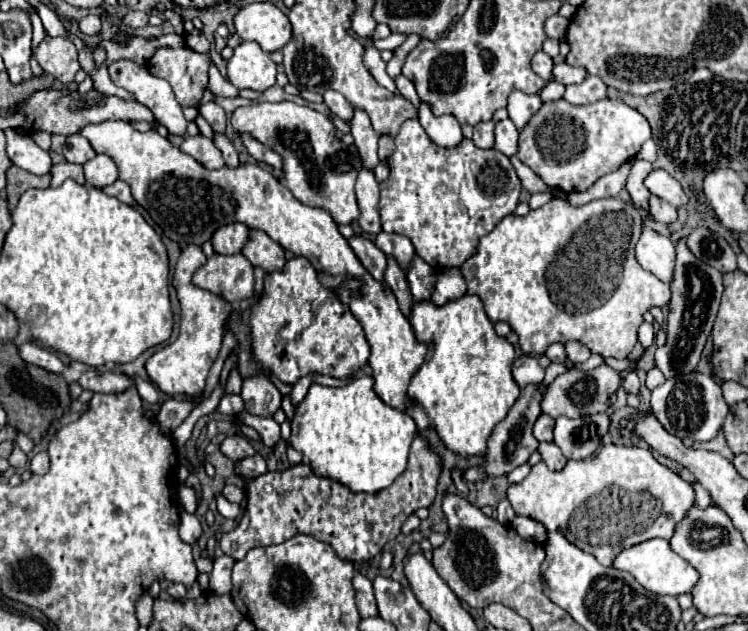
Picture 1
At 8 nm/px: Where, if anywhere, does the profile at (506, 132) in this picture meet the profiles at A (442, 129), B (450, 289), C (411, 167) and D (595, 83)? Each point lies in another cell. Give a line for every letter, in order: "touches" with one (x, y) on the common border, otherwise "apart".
A: apart
B: apart
C: touches (501, 151)
D: apart

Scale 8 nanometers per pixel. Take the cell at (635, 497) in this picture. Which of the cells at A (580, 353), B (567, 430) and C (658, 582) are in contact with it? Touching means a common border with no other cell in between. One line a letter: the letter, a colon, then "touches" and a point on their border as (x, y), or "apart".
A: apart
B: touches (585, 457)
C: touches (637, 543)

